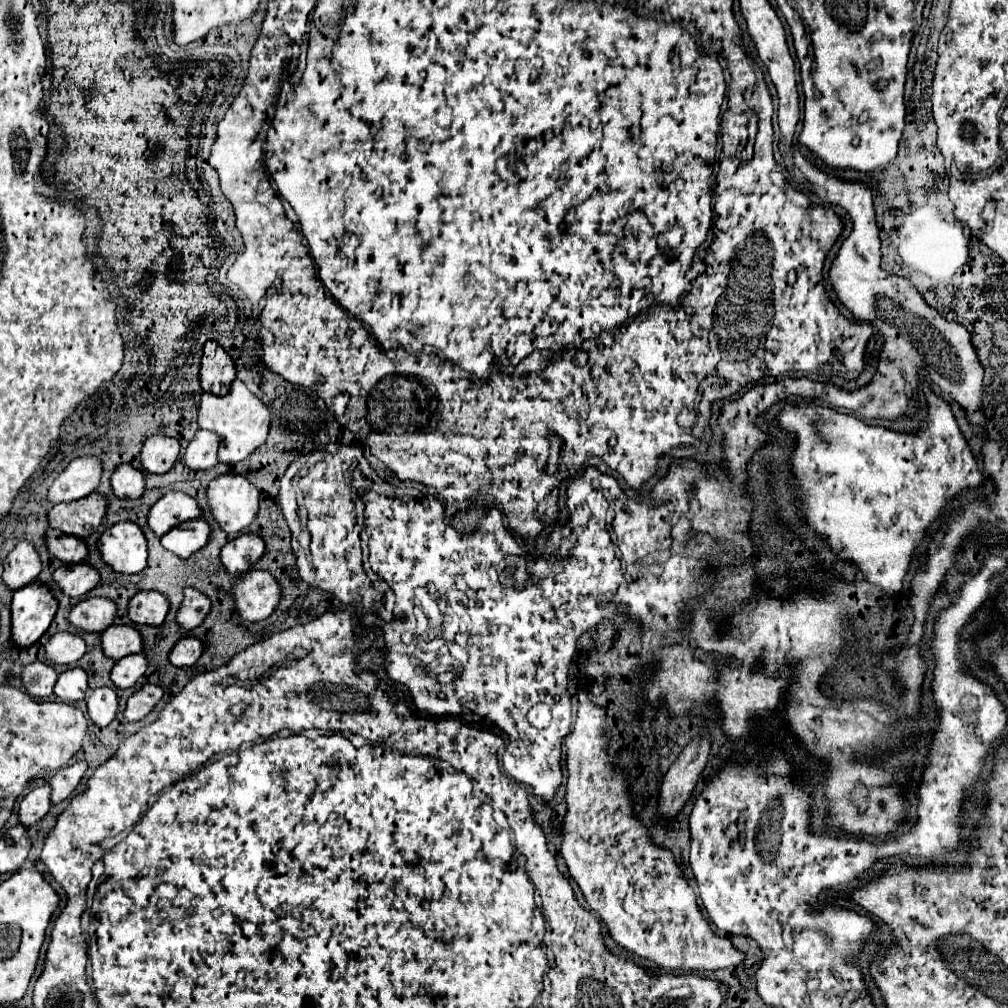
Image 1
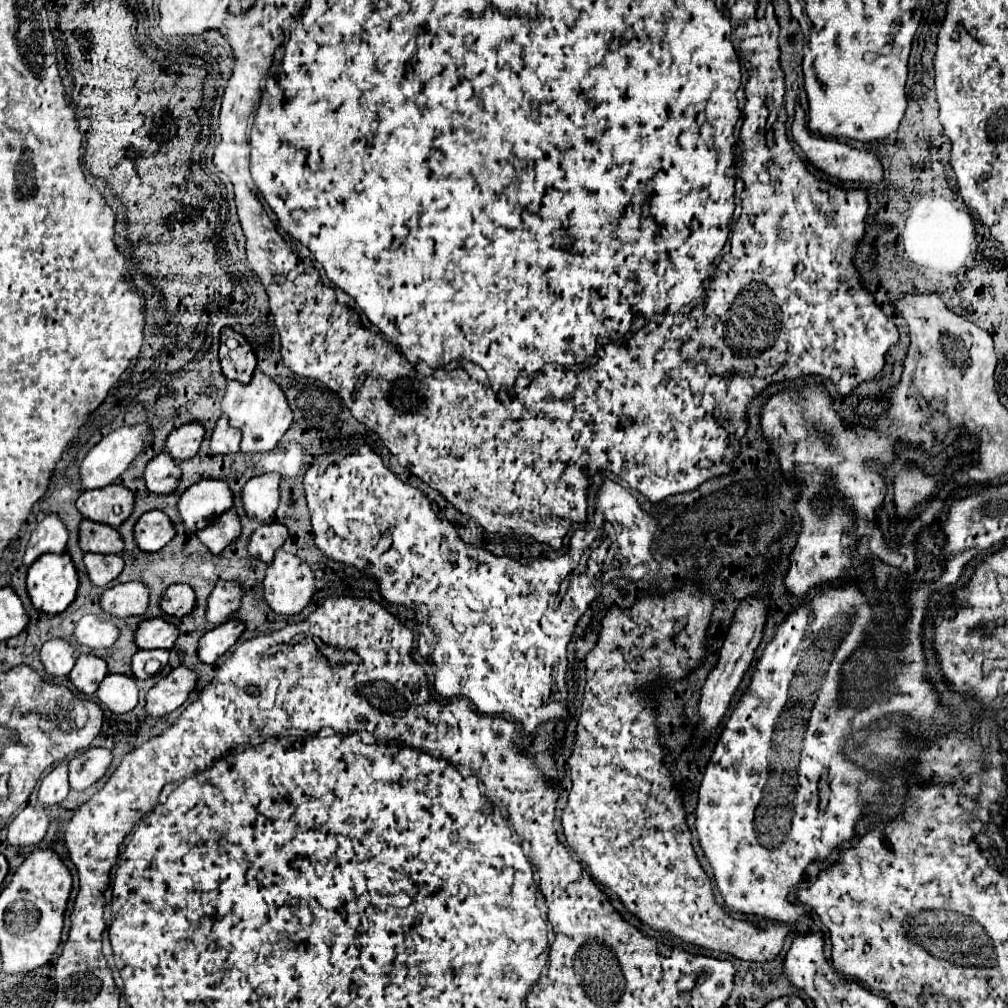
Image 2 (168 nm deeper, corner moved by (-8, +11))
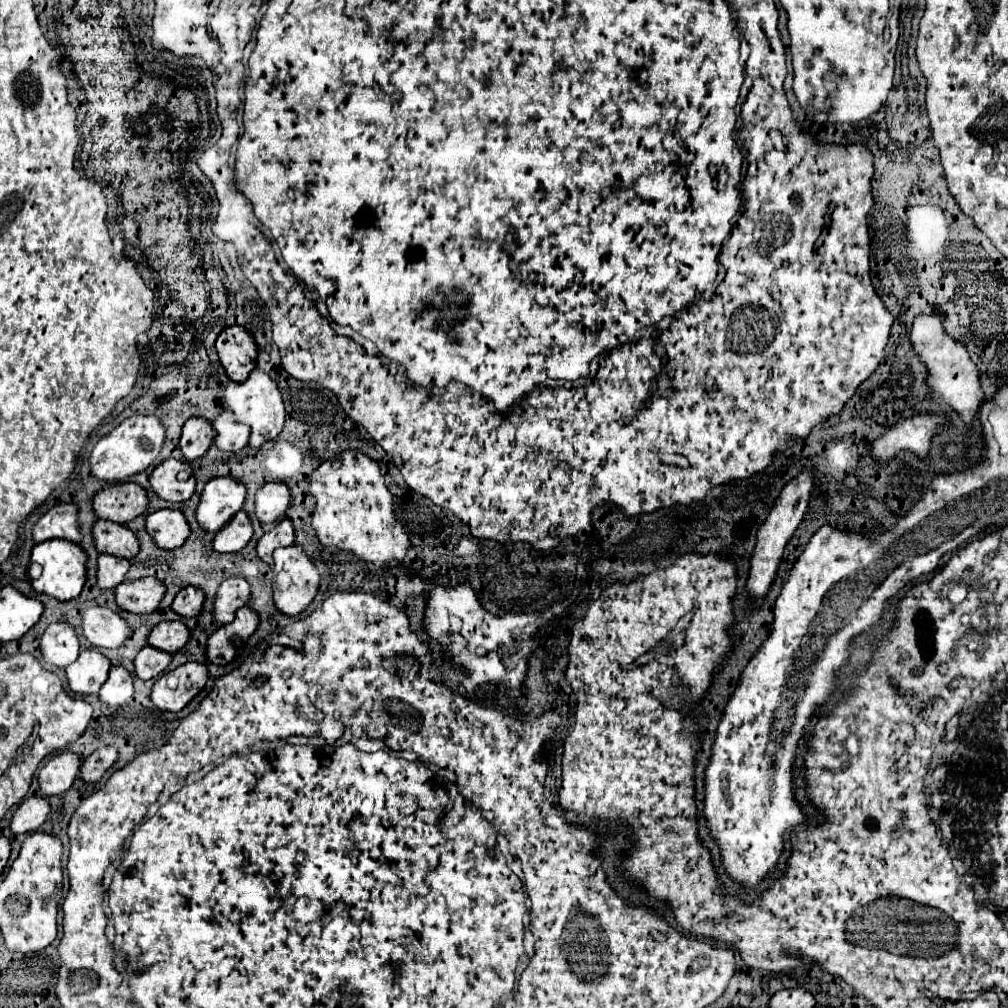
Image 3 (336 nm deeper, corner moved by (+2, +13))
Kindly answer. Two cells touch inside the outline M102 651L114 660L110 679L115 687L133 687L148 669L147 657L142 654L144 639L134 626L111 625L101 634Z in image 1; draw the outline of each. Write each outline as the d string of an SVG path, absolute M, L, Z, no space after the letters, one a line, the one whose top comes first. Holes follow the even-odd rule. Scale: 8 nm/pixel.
M111 625L101 634L102 651L114 662L143 652L144 639L134 626Z
M144 654L127 655L126 658L114 662L110 679L115 687L127 689L133 687L141 677L143 678L147 669L148 660Z

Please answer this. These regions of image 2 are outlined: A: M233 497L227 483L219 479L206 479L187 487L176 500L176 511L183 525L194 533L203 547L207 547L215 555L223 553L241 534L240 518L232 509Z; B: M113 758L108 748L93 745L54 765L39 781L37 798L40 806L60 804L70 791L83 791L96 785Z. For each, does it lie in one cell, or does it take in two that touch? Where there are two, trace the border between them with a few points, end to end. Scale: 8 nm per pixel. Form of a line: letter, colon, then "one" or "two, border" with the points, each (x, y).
A: two, border (231, 509), (226, 509), (211, 523), (193, 532)
B: two, border (67, 760), (67, 781), (70, 790)

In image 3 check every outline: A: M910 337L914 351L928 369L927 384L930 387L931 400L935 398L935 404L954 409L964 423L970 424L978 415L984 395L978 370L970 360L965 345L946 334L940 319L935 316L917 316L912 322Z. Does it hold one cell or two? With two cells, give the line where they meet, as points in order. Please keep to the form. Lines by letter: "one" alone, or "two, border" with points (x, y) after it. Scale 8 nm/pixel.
A: one

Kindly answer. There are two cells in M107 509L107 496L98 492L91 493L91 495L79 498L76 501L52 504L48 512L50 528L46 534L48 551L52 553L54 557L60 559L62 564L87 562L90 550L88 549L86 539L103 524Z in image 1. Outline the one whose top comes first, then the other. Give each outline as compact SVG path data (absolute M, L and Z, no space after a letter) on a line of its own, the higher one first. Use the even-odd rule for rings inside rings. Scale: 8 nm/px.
M94 492L76 501L52 504L48 522L52 529L86 540L103 524L107 509L107 496Z
M52 528L47 531L46 546L62 564L85 563L90 553L86 540Z

